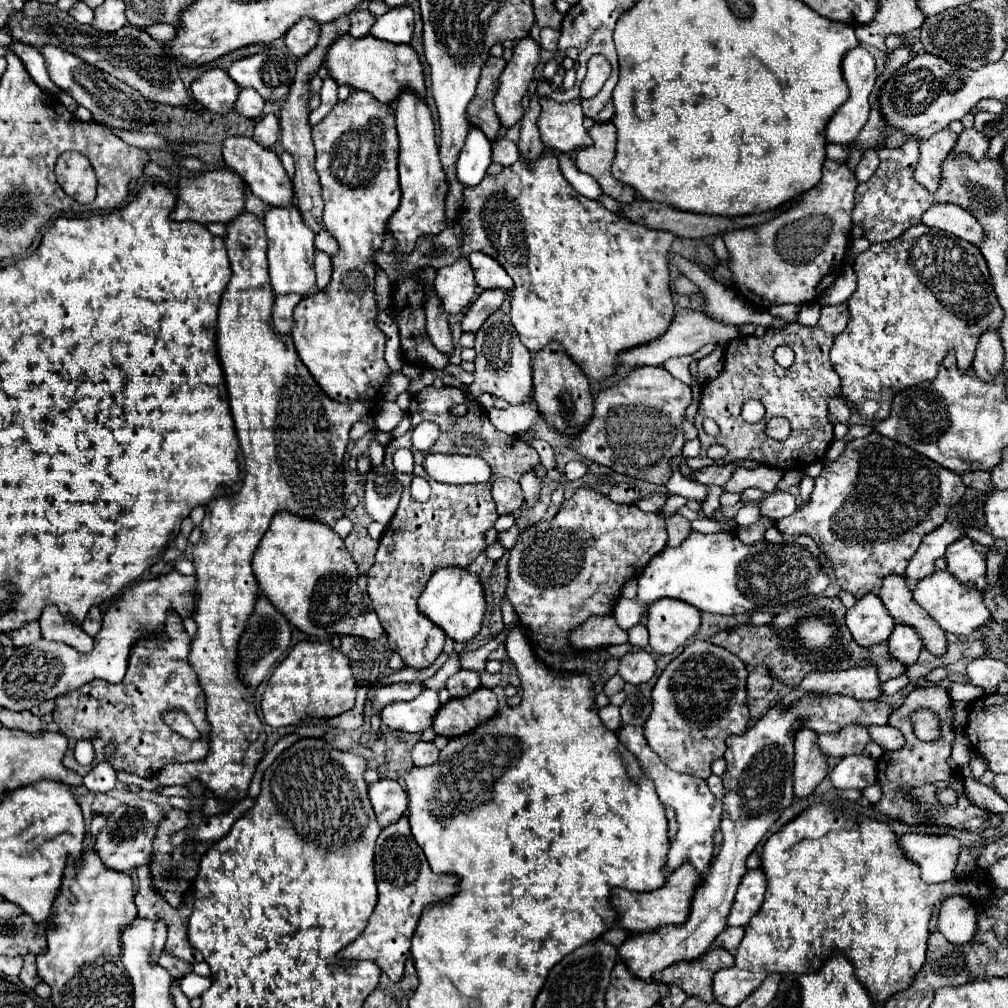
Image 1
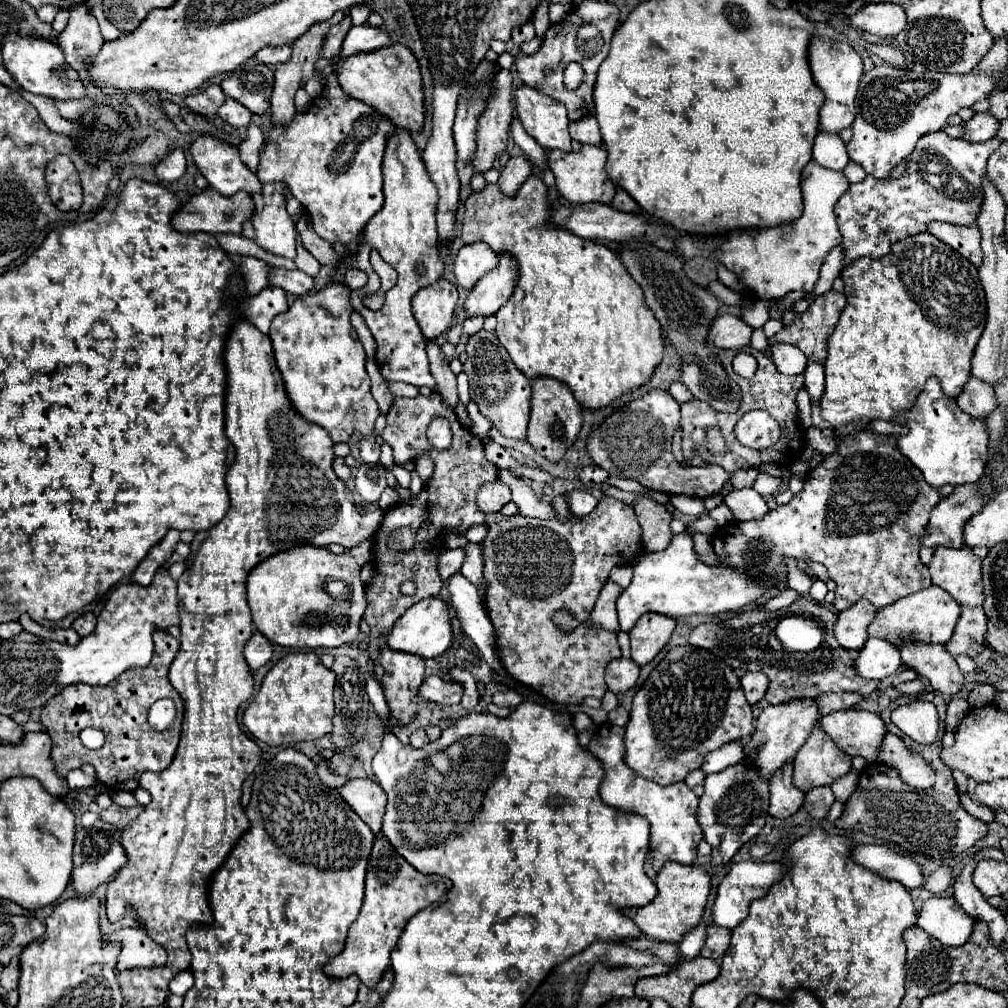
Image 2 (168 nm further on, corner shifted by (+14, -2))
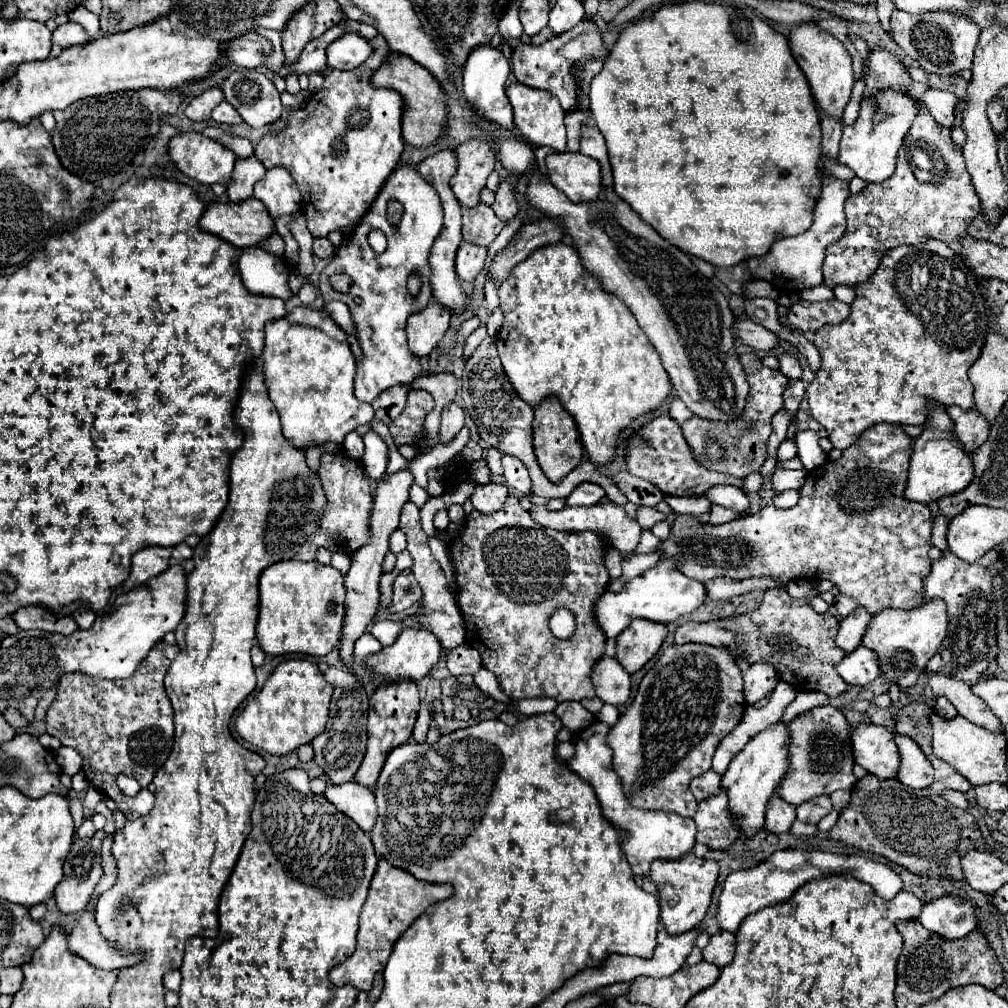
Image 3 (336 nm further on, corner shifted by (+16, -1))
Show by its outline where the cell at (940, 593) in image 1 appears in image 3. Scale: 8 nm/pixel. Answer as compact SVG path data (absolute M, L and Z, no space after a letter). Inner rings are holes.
M932 599L914 611L886 609L884 613L878 613L876 617L872 617L862 645L876 653L880 663L880 677L884 681L898 685L900 689L910 689L916 685L920 673L926 669L926 663L940 649L940 643L946 637L946 627L946 605L940 599Z

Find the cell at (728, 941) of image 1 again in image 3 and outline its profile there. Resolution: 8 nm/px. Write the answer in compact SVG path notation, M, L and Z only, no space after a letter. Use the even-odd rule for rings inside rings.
M718 931L716 935L712 935L708 947L702 951L704 953L704 961L716 965L718 969L722 969L724 965L728 965L734 957L734 949L736 949L736 937L730 931Z

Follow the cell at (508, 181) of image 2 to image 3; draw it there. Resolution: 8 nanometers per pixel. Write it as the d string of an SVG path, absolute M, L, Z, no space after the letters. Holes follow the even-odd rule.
M508 177L500 183L492 209L498 215L498 219L504 223L512 221L518 215L518 201L516 201L516 195L514 195L514 189L512 189Z

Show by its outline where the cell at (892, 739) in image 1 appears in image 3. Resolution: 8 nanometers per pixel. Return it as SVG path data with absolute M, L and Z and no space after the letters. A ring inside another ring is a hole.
M904 735L896 737L896 745L902 757L898 781L902 781L912 789L930 787L934 781L934 769L926 759L926 755L922 753L922 749L910 737Z

